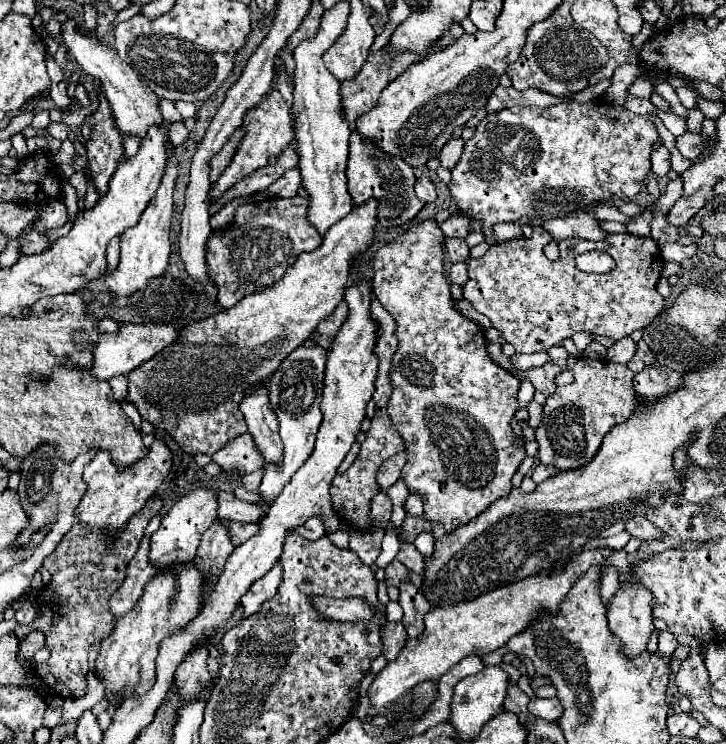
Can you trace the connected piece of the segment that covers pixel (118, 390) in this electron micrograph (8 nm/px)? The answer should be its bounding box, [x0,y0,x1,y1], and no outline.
[108,377,126,401]

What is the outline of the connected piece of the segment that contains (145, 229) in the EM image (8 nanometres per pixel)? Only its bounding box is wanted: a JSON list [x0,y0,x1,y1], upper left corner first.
[106,145,178,293]

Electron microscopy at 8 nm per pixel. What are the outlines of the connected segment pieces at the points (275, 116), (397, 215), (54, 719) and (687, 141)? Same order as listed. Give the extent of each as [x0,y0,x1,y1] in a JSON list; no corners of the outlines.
[[208,67,294,203],[346,131,424,229],[44,707,62,727],[676,133,702,159]]

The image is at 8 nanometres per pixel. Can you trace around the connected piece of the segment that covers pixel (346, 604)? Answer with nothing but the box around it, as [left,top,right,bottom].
[314,597,374,621]

